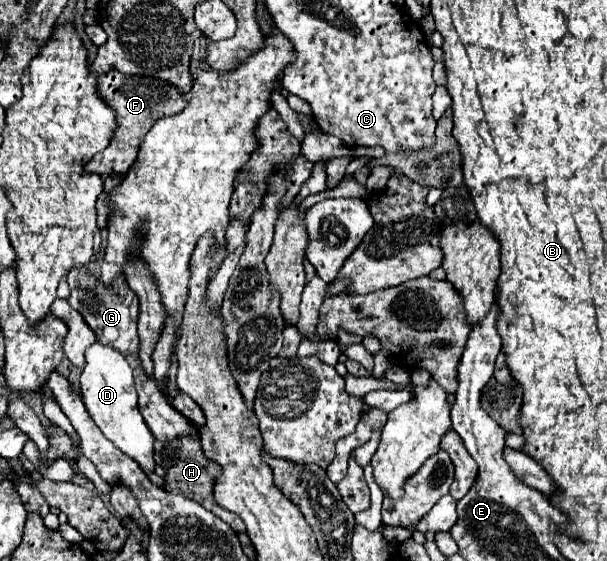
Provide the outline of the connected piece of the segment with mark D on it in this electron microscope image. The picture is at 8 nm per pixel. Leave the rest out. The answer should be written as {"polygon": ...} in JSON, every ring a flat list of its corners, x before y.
{"polygon":[[95,342,85,352,85,368,81,372,81,396,87,412,99,426,99,430,129,458,137,462,143,472,155,472,155,440,149,432,139,408,137,408,137,392,133,386,133,374,127,360,113,348,101,346]]}

